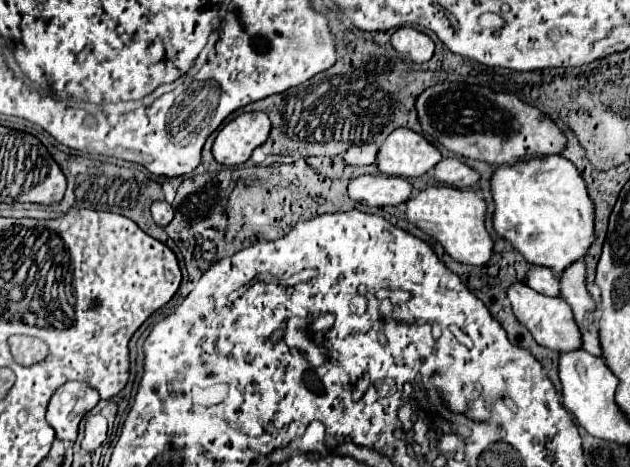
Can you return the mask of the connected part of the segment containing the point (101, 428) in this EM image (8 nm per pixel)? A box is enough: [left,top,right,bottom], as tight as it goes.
[81,415,107,451]

